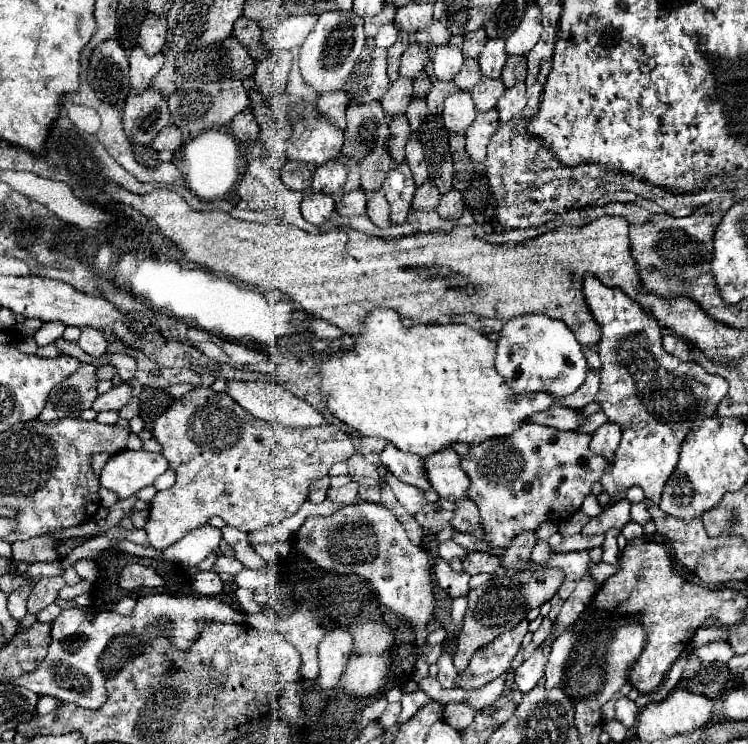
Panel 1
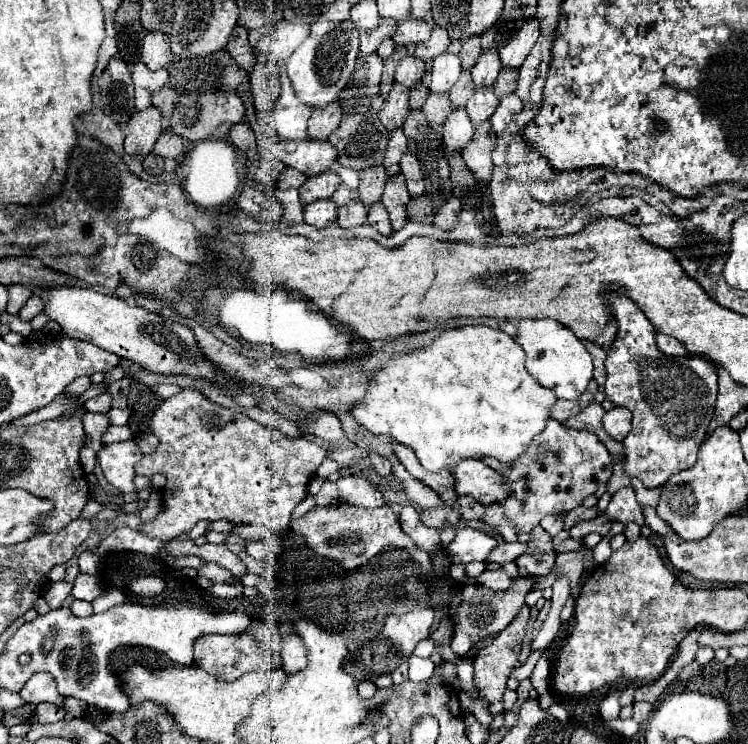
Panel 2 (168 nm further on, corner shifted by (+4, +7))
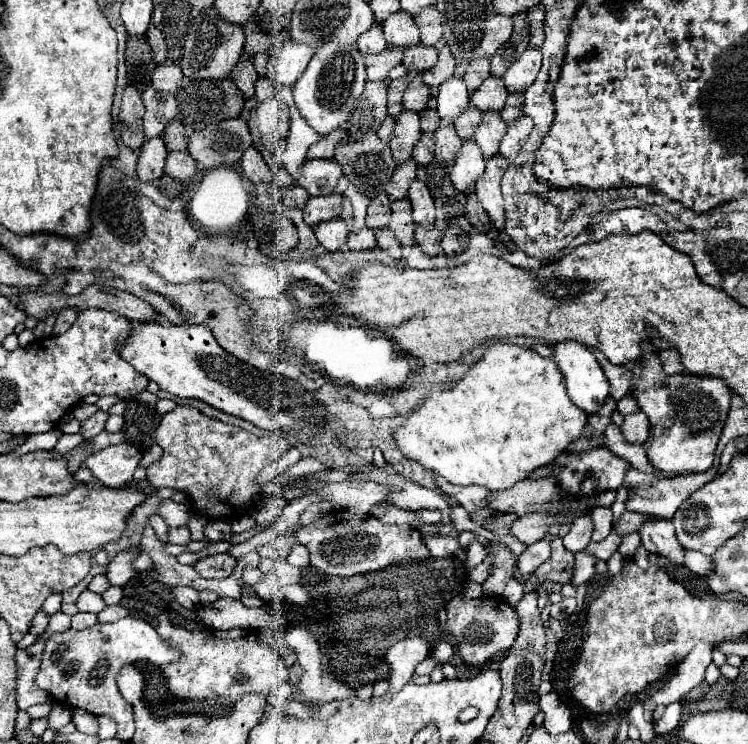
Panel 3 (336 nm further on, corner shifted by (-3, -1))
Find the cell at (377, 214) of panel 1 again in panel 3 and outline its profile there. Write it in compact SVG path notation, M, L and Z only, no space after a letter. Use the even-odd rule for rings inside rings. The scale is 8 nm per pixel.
M388 228L376 230L376 240L378 240L378 248L388 252L394 260L402 260L402 246Z

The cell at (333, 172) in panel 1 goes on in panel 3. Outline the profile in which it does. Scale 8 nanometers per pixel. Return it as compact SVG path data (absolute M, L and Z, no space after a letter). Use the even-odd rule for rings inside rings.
M332 192L328 196L316 196L306 202L304 208L304 222L308 226L318 226L322 222L338 218L342 212L342 194Z

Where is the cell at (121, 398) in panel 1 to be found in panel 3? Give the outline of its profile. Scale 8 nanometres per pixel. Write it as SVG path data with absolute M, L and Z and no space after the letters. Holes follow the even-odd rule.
M98 410L94 416L90 416L88 420L82 422L82 426L80 426L80 436L82 436L84 440L88 440L88 438L94 438L96 434L100 434L100 432L104 430L106 418L108 418L108 412Z

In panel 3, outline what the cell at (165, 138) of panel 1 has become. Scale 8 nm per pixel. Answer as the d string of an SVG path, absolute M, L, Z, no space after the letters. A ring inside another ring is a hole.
M170 152L166 158L164 172L180 182L188 182L196 176L198 164L186 152Z

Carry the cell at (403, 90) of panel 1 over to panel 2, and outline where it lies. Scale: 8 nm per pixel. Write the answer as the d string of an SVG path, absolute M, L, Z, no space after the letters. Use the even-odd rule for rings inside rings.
M393 86L389 96L385 98L383 110L379 112L379 120L381 124L385 124L385 128L391 132L395 128L399 128L405 120L405 116L409 114L409 90L405 86Z

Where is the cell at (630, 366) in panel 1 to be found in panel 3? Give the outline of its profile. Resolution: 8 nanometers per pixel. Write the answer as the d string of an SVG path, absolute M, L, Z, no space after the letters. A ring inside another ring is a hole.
M650 342L644 344L644 358L642 358L642 374L634 376L634 388L632 396L636 398L638 406L642 412L648 414L650 420L650 438L646 440L644 448L648 454L648 460L654 468L662 472L672 472L672 474L684 474L684 472L706 472L712 462L714 462L714 450L720 440L728 410L730 410L730 390L726 388L724 380L720 378L706 378L706 376L684 376L684 374L674 374L666 376L662 372L662 364L658 360L656 352L650 352L652 346Z

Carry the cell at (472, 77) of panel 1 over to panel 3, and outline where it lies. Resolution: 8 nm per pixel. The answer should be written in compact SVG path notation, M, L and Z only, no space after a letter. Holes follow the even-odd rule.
M468 106L468 108L462 112L462 116L456 118L454 128L456 128L456 132L458 132L458 136L460 136L462 140L470 140L470 138L474 136L474 130L476 130L476 126L478 126L480 122L482 122L482 114L480 114L476 108Z

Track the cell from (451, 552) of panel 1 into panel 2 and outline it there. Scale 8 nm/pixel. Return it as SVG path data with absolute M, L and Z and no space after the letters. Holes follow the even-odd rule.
M461 528L457 530L457 536L451 544L445 546L449 552L449 558L453 564L469 564L473 560L487 560L487 554L497 546L499 542L485 532L473 530L473 528Z

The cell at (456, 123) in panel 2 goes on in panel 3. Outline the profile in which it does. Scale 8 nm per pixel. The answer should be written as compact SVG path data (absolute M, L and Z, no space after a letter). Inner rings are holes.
M468 140L462 144L456 156L454 168L450 172L450 180L458 192L468 192L468 188L472 188L476 180L484 174L484 168L486 164L478 144L474 140Z

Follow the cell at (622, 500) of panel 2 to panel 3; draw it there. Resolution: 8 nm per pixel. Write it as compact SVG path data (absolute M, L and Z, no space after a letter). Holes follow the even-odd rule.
M652 518L648 520L640 530L644 548L650 554L666 556L672 564L682 566L684 564L684 546L678 542L674 534L674 524L664 518Z

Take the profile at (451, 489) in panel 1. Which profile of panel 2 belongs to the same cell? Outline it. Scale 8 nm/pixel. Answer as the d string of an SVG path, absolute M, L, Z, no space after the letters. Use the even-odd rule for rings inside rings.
M461 460L461 464L451 470L451 476L455 492L473 496L481 504L499 502L505 498L501 476L479 460Z

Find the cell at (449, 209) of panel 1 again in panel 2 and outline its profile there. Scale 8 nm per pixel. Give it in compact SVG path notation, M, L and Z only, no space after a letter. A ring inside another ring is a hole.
M457 196L449 198L445 204L441 204L439 212L435 214L435 224L439 228L443 228L443 230L451 230L459 220L461 208L463 208L463 204L461 204L461 200Z

